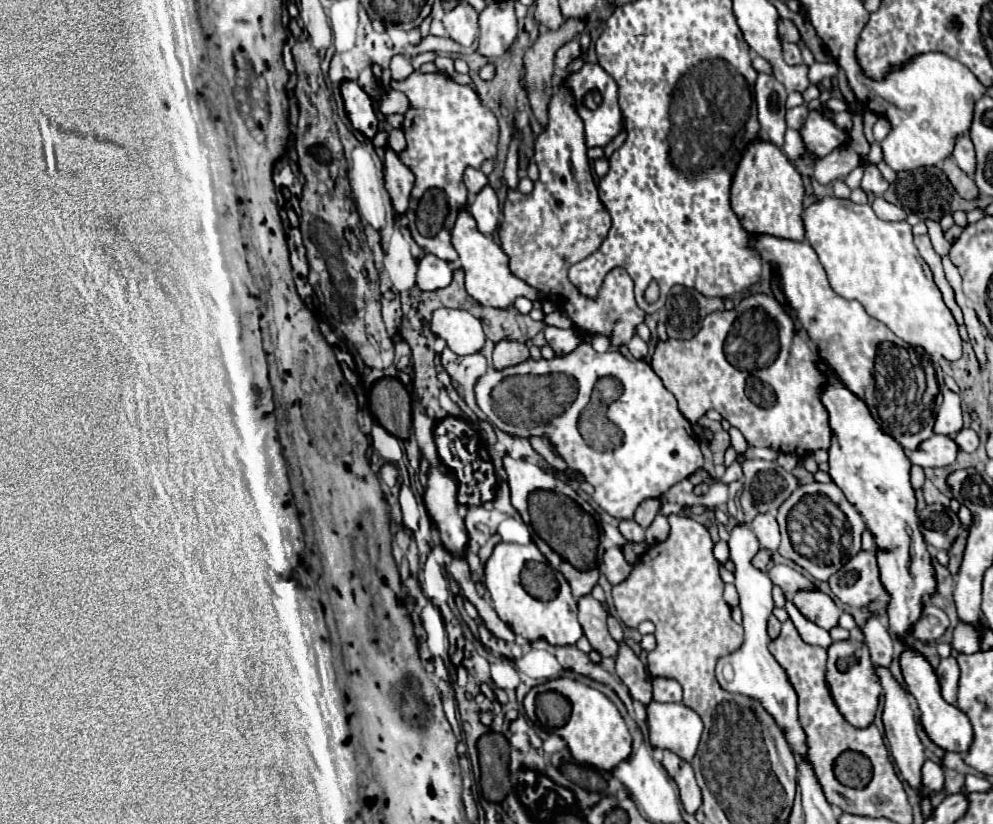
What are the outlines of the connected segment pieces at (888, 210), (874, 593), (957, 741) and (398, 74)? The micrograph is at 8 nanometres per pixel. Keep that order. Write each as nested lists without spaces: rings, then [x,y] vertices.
[[[881,196],[873,200],[871,208],[875,210],[875,214],[877,214],[881,220],[905,220],[905,218],[907,218],[907,214],[905,214],[903,208],[895,206],[895,204],[887,202],[887,200],[883,200]]]
[[[861,550],[839,572],[829,578],[831,592],[849,606],[867,606],[885,592],[879,580],[877,552]]]
[[[905,650],[901,654],[901,670],[903,670],[903,678],[907,682],[907,688],[909,692],[913,694],[913,698],[917,700],[919,704],[919,710],[921,710],[921,724],[927,732],[927,736],[943,750],[947,752],[959,752],[959,754],[967,754],[969,748],[971,748],[971,742],[973,742],[973,730],[971,730],[971,722],[969,718],[955,706],[947,704],[943,700],[943,696],[939,694],[939,682],[935,678],[935,672],[933,668],[929,666],[929,662],[913,652],[913,650]]]
[[[395,56],[395,58],[391,60],[393,80],[405,80],[405,78],[409,78],[413,72],[415,72],[415,68],[411,66],[411,62],[409,62],[405,56]]]

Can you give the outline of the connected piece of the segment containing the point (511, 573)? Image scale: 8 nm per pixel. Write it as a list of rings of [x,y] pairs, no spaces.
[[[501,542],[501,544],[495,546],[491,558],[485,564],[485,586],[489,590],[489,596],[491,596],[491,602],[493,602],[493,610],[499,614],[499,618],[515,634],[527,638],[529,642],[545,638],[549,644],[555,644],[555,646],[571,646],[583,636],[583,628],[577,622],[577,602],[571,596],[569,584],[561,582],[559,598],[549,600],[549,602],[541,602],[541,600],[529,596],[523,590],[523,586],[521,586],[521,576],[519,574],[521,574],[523,566],[531,560],[533,555],[535,561],[547,561],[535,544],[521,546],[521,544]]]

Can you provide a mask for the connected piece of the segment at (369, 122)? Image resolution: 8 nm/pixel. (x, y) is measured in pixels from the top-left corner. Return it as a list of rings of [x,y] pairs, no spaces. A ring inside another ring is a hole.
[[[343,82],[341,94],[353,128],[359,130],[363,136],[373,138],[379,132],[379,118],[373,110],[373,102],[367,92],[357,82]]]

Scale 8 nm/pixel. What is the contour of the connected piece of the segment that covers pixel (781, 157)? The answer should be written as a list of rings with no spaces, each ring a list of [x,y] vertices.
[[[763,138],[747,144],[731,182],[731,208],[747,232],[803,240],[803,196],[803,180],[779,146]]]

